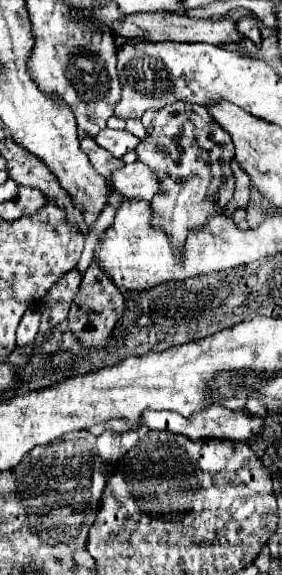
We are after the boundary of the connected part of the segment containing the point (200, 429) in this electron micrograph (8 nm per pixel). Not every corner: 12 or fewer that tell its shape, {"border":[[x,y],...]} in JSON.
{"border":[[212,404],[188,418],[144,410],[144,426],[190,440],[250,440],[264,420]]}

